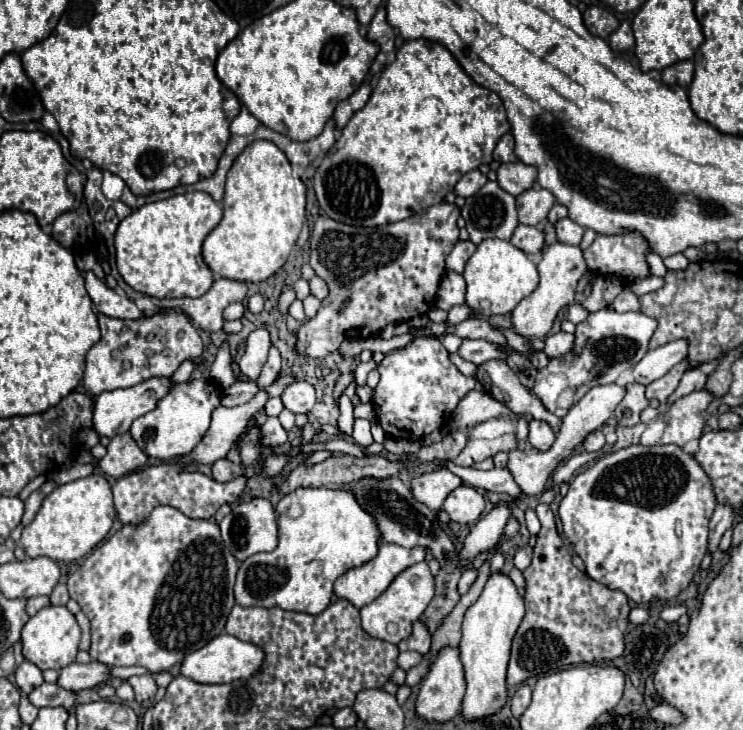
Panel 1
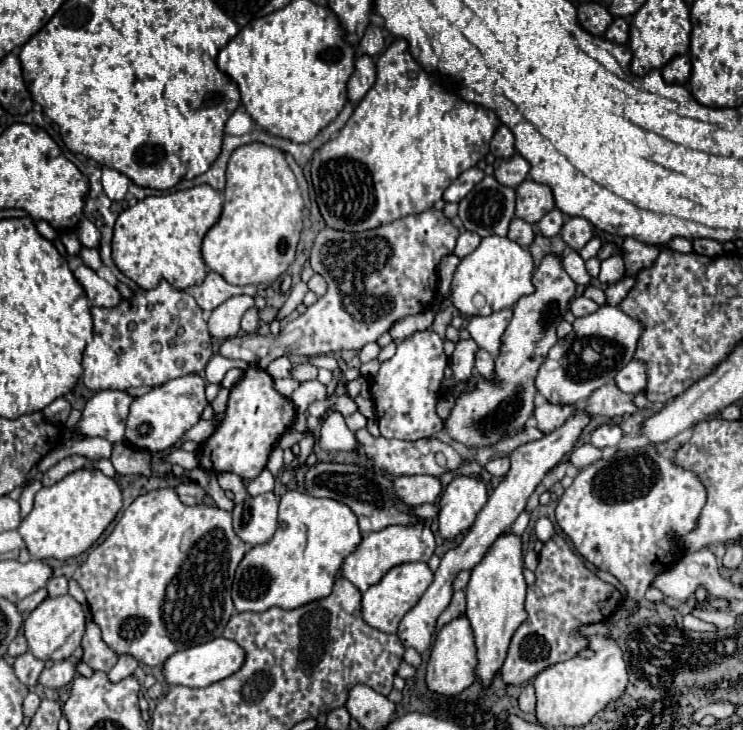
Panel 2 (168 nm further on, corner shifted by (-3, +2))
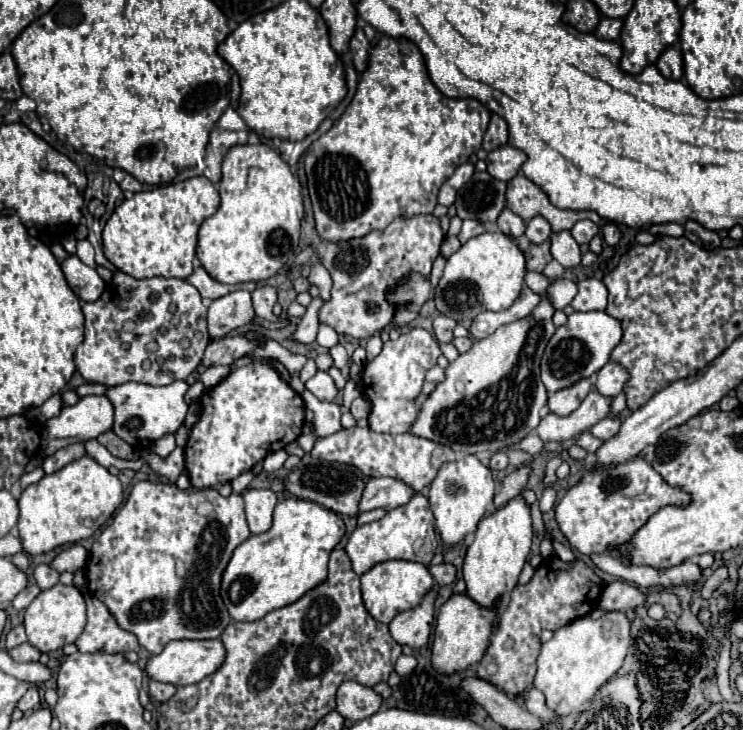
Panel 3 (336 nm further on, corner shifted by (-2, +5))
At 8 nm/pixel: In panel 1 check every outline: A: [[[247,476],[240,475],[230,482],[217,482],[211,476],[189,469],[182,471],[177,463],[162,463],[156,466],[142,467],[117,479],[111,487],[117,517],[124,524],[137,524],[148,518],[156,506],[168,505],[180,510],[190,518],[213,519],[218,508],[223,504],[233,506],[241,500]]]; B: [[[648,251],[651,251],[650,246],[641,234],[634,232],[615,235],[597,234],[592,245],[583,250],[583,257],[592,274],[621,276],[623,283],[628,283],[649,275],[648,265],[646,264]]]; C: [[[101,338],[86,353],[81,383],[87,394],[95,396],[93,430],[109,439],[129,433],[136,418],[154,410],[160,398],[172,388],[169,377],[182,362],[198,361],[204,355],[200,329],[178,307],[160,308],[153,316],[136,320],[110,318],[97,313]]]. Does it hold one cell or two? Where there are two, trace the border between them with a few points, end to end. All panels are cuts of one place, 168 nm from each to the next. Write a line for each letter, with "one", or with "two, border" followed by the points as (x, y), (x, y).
A: one
B: one
C: two, border (168, 377), (152, 377), (129, 387), (105, 390), (96, 397)

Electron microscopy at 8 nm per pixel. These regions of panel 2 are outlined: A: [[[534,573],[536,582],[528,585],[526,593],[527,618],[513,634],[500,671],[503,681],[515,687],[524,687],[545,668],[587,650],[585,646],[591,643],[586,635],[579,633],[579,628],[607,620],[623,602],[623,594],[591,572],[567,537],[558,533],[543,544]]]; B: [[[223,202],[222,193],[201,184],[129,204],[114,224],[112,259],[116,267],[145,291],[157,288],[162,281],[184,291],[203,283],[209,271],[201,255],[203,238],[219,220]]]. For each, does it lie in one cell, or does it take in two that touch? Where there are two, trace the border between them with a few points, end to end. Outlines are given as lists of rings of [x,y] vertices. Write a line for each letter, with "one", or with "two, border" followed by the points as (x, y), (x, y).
A: one
B: one

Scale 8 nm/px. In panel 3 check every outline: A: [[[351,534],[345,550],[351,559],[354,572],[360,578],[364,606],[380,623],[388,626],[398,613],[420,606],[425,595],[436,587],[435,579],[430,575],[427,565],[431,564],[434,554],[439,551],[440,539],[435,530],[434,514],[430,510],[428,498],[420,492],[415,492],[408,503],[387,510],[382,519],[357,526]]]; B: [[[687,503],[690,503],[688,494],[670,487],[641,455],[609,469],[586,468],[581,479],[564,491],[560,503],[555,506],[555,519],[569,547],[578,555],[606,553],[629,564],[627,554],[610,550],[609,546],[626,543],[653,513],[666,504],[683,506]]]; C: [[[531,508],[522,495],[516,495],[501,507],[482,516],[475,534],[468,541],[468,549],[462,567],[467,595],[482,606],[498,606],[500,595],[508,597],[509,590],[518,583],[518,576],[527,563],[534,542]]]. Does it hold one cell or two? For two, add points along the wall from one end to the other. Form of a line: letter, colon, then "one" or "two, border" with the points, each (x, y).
A: two, border (426, 565), (422, 562), (411, 560), (388, 559), (374, 564), (358, 575)
B: one
C: one

